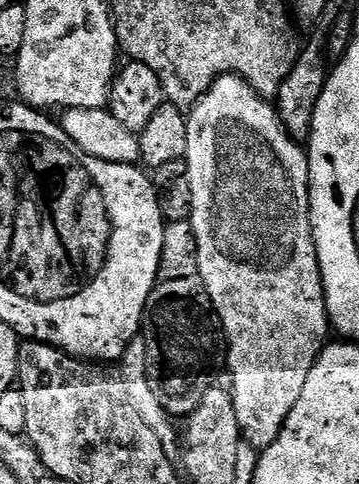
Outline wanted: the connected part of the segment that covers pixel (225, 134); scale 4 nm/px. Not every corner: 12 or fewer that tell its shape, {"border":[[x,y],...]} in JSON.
{"border":[[237,75],[187,115],[188,222],[241,438],[331,324],[309,157]]}

